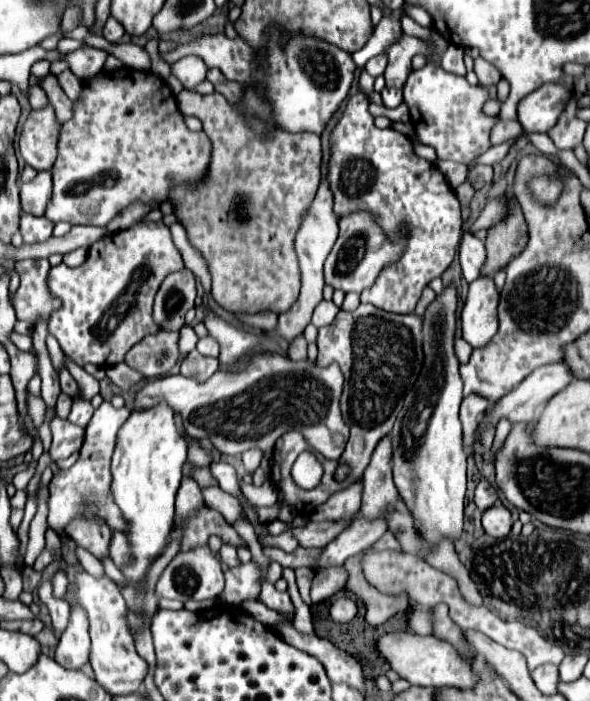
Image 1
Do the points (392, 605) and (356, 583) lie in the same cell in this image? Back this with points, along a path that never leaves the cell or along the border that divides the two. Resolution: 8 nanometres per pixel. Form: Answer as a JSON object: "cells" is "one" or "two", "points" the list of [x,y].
{"cells":"one","points":[[374,598]]}

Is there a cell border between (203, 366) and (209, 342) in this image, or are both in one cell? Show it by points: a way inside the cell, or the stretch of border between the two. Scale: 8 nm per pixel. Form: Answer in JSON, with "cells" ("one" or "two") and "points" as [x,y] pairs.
{"cells":"two","points":[[195,349],[201,355],[207,357],[218,357]]}

